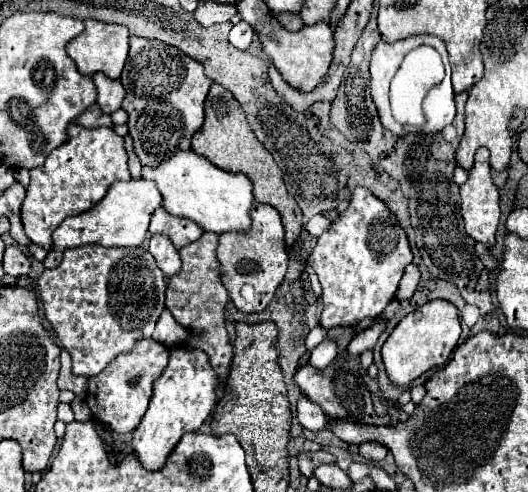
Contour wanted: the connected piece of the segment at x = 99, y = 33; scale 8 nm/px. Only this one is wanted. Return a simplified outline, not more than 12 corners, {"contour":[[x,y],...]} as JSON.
{"contour":[[87,18],[67,54],[85,76],[117,80],[129,30]]}

